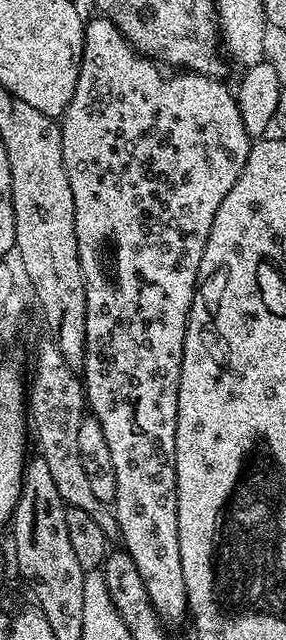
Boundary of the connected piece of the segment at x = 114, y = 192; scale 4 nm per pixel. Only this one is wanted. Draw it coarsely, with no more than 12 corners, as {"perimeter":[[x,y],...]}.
{"perimeter":[[89,17],[60,122],[82,381],[165,624],[178,384],[252,142],[220,78]]}

